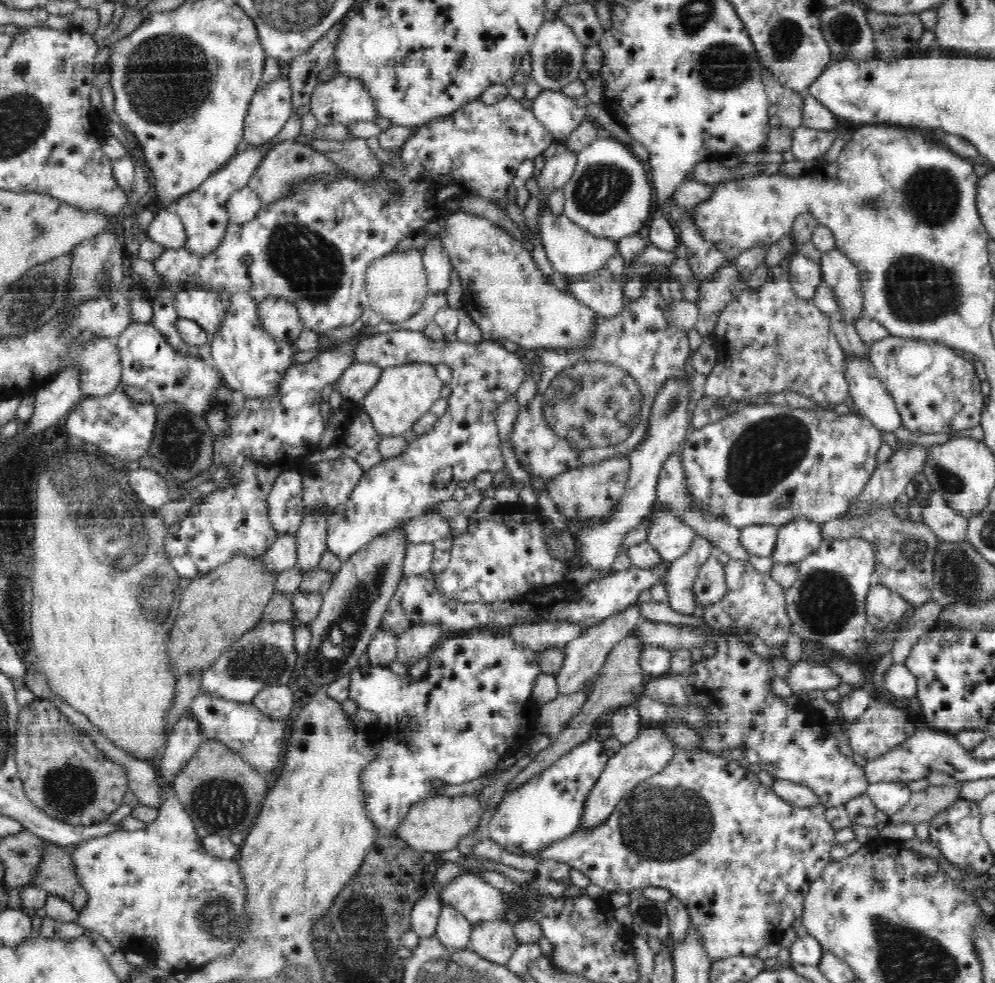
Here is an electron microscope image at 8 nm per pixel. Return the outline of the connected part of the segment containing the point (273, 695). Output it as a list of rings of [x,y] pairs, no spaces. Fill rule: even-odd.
[[[268,685],[262,687],[251,703],[272,719],[287,720],[294,706],[293,692],[288,685]]]

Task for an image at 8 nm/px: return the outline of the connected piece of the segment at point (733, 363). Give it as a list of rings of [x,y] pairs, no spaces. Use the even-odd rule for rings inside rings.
[[[780,265],[770,267],[769,273],[770,277],[761,283],[758,290],[744,288],[740,298],[734,298],[720,312],[714,330],[714,340],[718,342],[720,350],[716,365],[706,374],[704,396],[741,401],[750,396],[790,390],[814,400],[819,409],[831,409],[845,403],[846,398],[849,398],[848,379],[845,375],[848,357],[831,330],[834,318],[822,314],[813,300],[803,300],[794,294],[789,272],[784,271]]]

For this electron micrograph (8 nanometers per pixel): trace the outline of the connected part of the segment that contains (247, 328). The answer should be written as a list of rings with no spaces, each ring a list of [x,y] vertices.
[[[246,292],[231,294],[231,303],[226,310],[225,318],[213,335],[210,346],[212,357],[224,380],[233,389],[240,390],[246,400],[272,402],[282,388],[282,380],[288,370],[296,366],[292,360],[294,347],[287,341],[280,341],[268,334],[261,324],[258,300]]]

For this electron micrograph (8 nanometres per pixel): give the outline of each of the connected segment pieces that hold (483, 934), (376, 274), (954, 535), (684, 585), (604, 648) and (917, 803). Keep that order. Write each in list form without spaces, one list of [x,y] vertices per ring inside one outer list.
[[[492,920],[473,925],[468,948],[494,964],[506,966],[518,945],[512,922]]]
[[[416,249],[404,253],[394,253],[380,257],[372,262],[366,272],[366,292],[369,308],[382,317],[382,322],[397,324],[414,316],[422,308],[429,296],[428,275],[426,274],[422,255]]]
[[[931,493],[929,501],[922,502],[921,520],[935,532],[938,539],[957,543],[967,538],[969,520],[956,512],[938,493]]]
[[[702,536],[697,538],[690,546],[689,551],[670,563],[670,570],[666,575],[665,589],[670,606],[682,613],[692,615],[696,606],[694,597],[694,580],[699,574],[700,567],[704,566],[707,558],[716,553],[717,548]]]
[[[635,603],[611,617],[605,618],[597,625],[587,627],[581,635],[578,635],[574,640],[568,641],[562,649],[565,654],[563,665],[555,676],[558,694],[564,696],[585,690],[584,682],[601,670],[614,645],[618,644],[632,629],[636,628],[641,619],[639,606]]]
[[[957,781],[955,786],[928,786],[922,792],[914,792],[910,802],[899,813],[889,816],[890,824],[920,824],[934,820],[934,816],[961,799],[960,790],[963,782]]]

